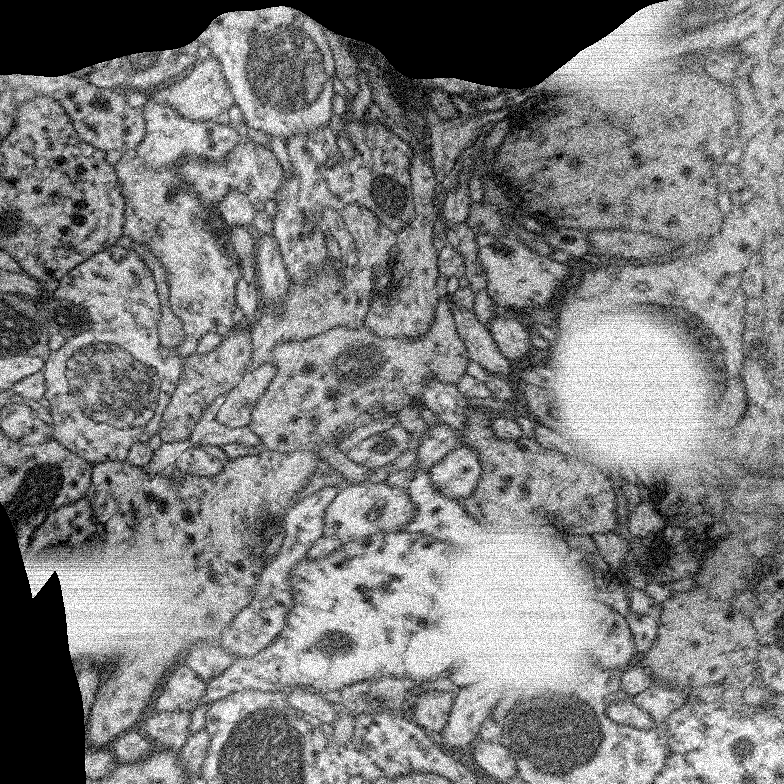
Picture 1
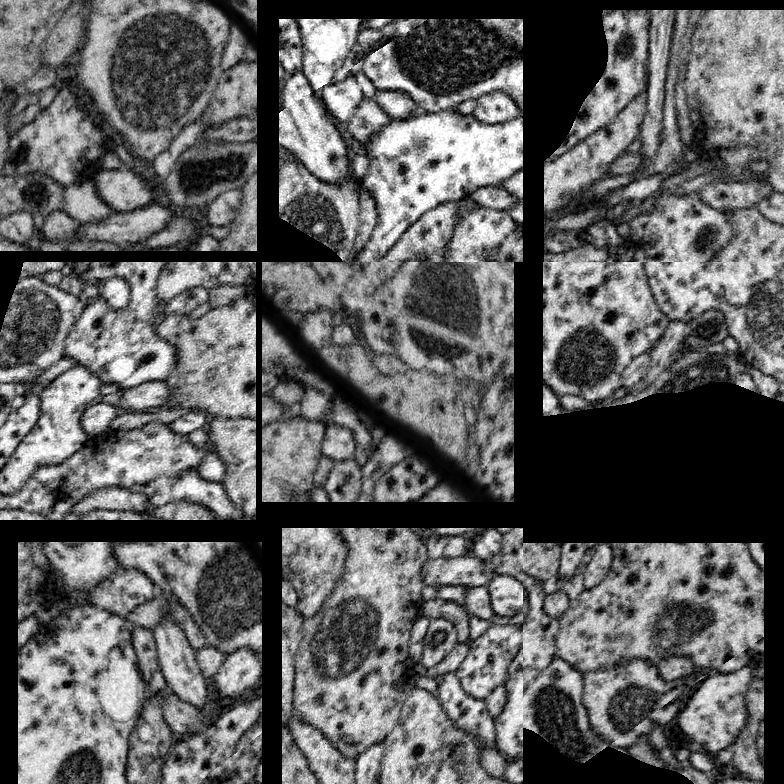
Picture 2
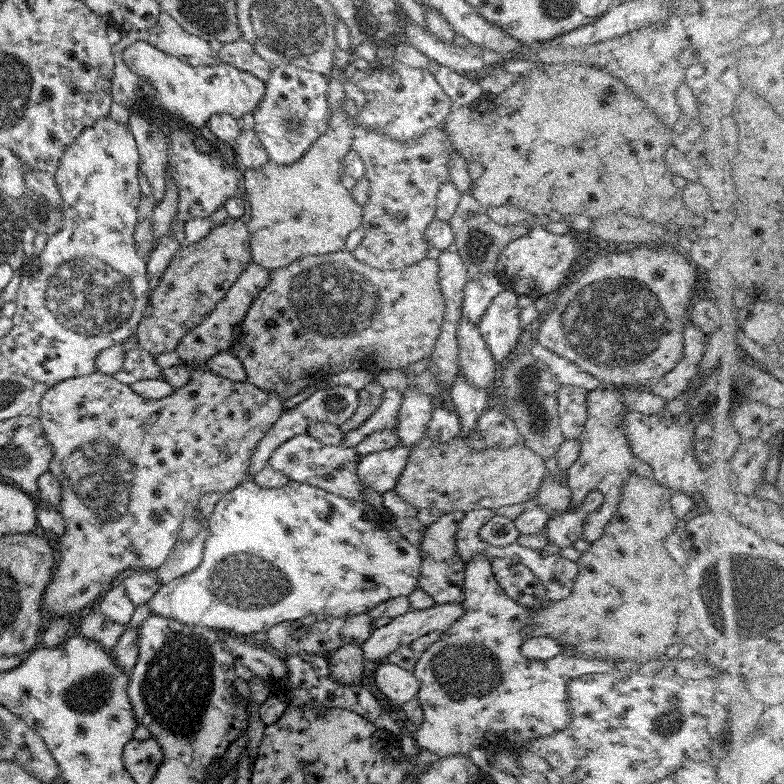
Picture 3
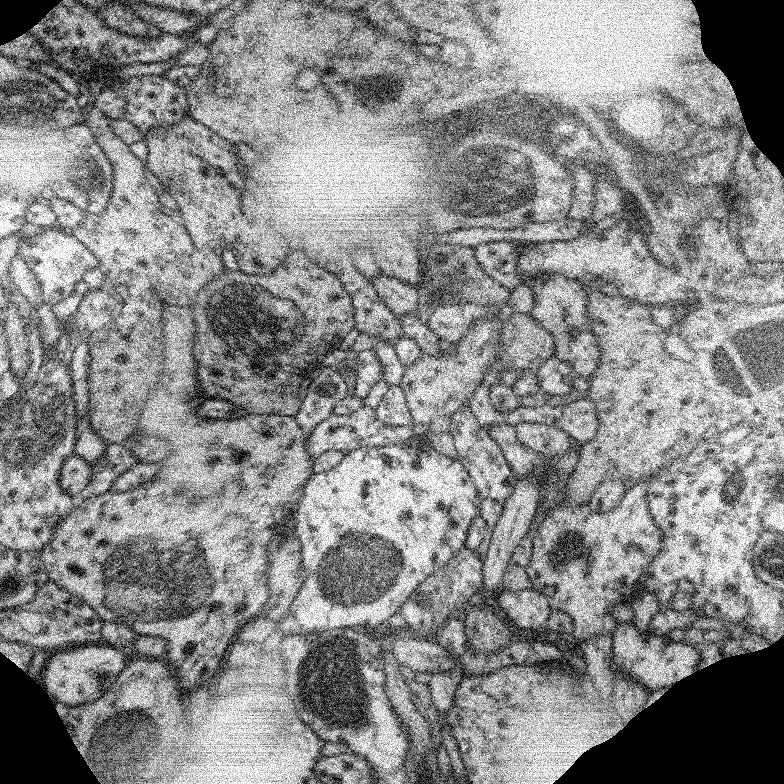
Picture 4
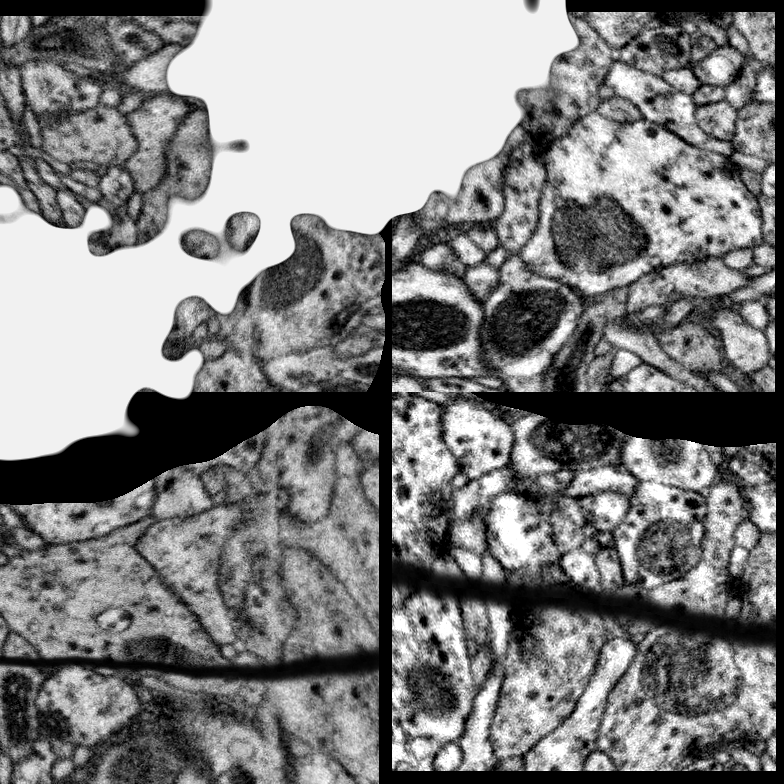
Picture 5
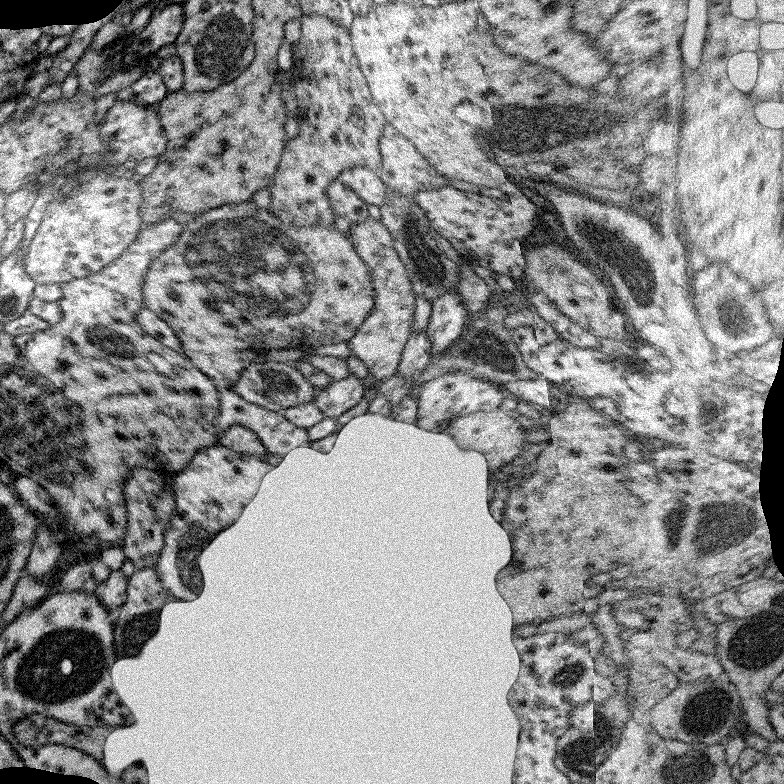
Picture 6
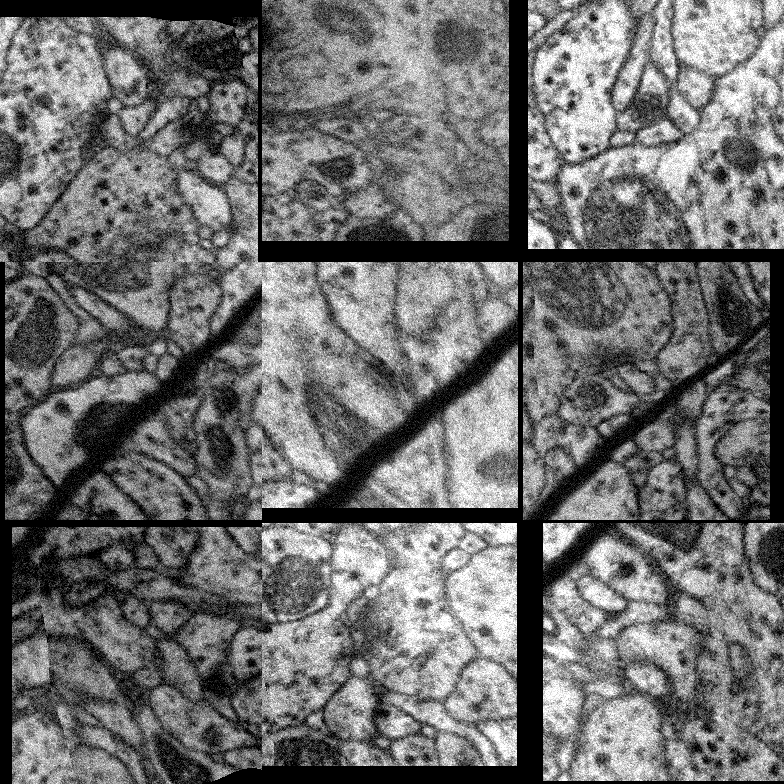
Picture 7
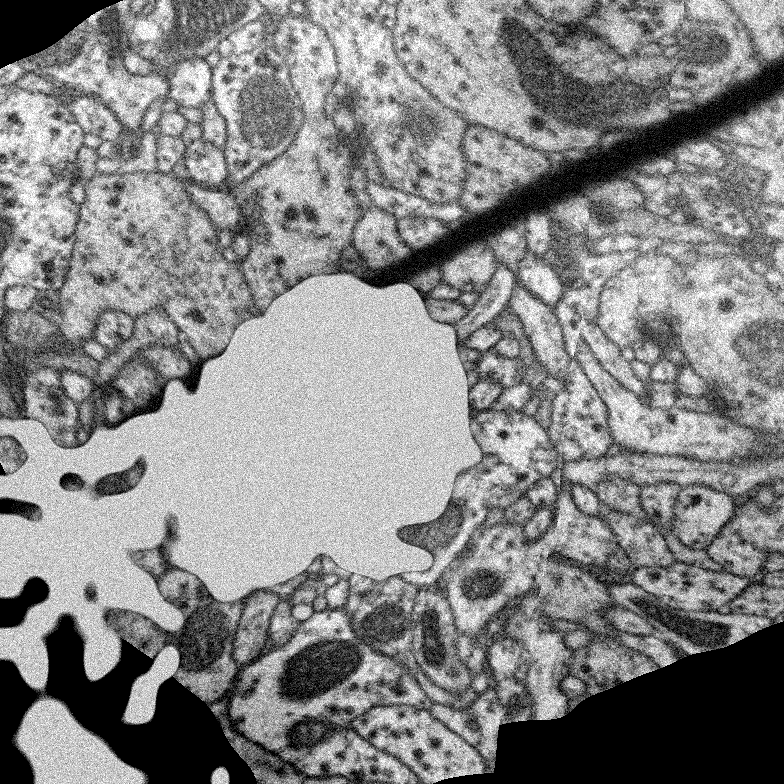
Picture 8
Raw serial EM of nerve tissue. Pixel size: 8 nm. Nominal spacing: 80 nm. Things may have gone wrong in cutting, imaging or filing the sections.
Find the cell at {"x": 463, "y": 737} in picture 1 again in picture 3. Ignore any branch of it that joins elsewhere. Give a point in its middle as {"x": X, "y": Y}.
{"x": 416, "y": 623}

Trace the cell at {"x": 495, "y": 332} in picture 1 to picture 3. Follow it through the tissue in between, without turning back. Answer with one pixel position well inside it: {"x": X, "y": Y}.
{"x": 500, "y": 324}

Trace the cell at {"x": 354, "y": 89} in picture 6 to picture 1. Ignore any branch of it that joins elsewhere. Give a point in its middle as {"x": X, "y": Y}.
{"x": 409, "y": 302}

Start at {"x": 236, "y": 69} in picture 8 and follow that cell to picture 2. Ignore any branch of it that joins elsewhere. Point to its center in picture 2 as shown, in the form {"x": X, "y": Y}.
{"x": 681, "y": 234}

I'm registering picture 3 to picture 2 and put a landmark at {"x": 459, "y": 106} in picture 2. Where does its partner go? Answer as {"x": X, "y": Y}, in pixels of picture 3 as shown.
{"x": 133, "y": 722}

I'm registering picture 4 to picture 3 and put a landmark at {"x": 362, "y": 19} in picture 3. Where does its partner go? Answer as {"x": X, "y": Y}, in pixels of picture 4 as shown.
{"x": 79, "y": 61}

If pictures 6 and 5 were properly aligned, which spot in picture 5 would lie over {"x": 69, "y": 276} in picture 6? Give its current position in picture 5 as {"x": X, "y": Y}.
{"x": 536, "y": 739}

